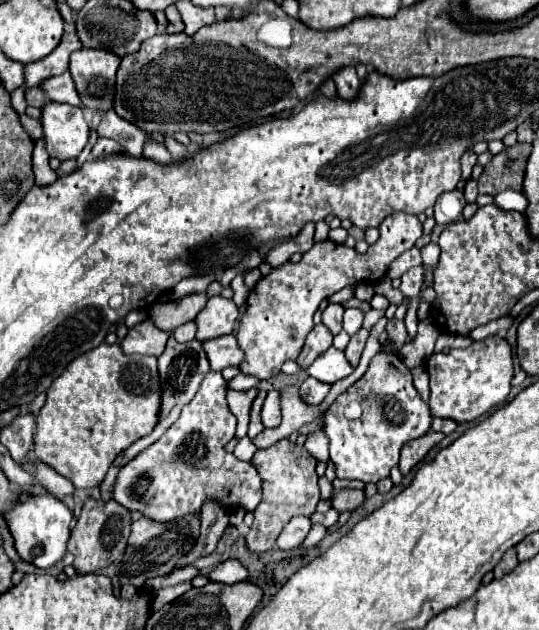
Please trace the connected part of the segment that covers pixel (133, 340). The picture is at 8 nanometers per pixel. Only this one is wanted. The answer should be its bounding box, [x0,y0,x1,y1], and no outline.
[122,320,168,356]

